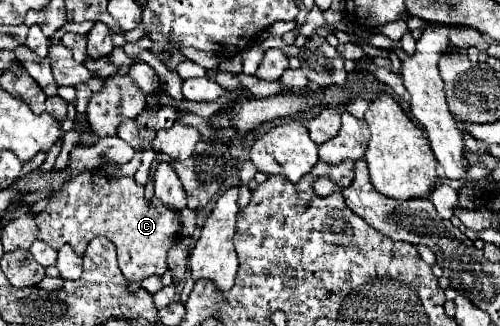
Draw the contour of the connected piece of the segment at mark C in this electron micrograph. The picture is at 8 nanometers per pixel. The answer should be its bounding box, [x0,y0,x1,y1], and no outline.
[36,169,180,281]

